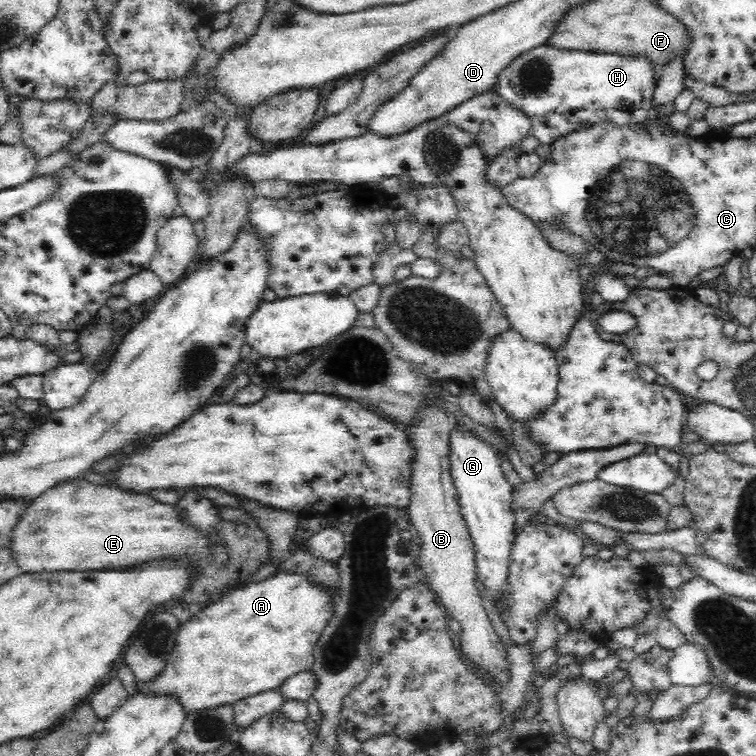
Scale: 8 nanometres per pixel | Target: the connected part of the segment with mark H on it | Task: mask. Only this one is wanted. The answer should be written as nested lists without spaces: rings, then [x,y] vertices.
[[[543,45],[530,49],[528,52],[515,56],[506,68],[503,68],[497,76],[496,84],[492,91],[495,92],[499,100],[506,105],[510,105],[514,109],[526,116],[530,121],[529,135],[537,138],[542,144],[552,144],[558,137],[564,136],[571,130],[577,129],[579,125],[591,125],[602,121],[612,121],[618,124],[643,123],[648,119],[648,112],[654,106],[654,92],[656,90],[657,80],[654,77],[656,67],[652,66],[643,56],[620,56],[604,52],[584,52],[571,51],[570,49],[556,48],[553,45]]]

